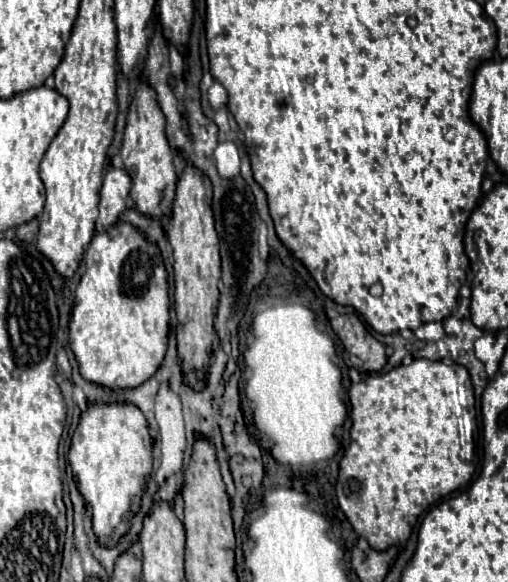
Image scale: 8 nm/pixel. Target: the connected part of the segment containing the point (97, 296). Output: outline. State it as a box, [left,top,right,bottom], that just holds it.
[69,223,169,391]

